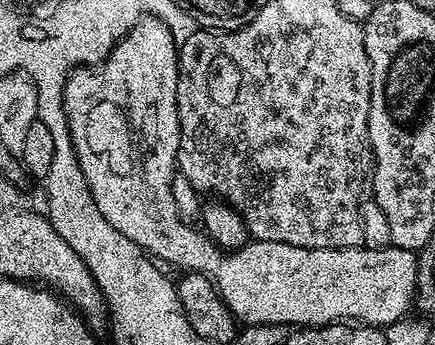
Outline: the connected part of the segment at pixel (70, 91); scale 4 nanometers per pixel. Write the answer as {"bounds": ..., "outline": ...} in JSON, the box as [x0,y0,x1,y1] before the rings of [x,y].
{"bounds":[65,16,417,328],"outline":[[[146,16],[139,19],[126,34],[121,37],[120,42],[113,47],[109,57],[96,68],[86,64],[73,71],[69,79],[65,81],[65,115],[71,132],[73,147],[79,160],[79,168],[83,168],[83,176],[87,176],[87,184],[91,188],[91,194],[95,200],[99,212],[111,224],[111,228],[119,228],[127,240],[135,240],[146,254],[162,263],[170,262],[173,266],[182,266],[185,272],[196,272],[205,274],[213,282],[218,296],[225,301],[225,306],[232,312],[238,323],[245,326],[253,325],[286,325],[292,324],[297,328],[316,328],[327,326],[334,322],[345,322],[348,320],[353,324],[364,324],[384,328],[393,322],[400,322],[410,313],[413,306],[413,293],[417,291],[417,254],[412,250],[401,250],[395,245],[384,246],[381,250],[367,250],[364,248],[350,248],[348,250],[312,250],[311,248],[299,248],[291,244],[279,244],[278,242],[258,242],[256,240],[246,241],[245,245],[238,250],[223,250],[210,240],[204,229],[195,227],[186,219],[182,218],[179,208],[175,204],[173,195],[173,183],[178,173],[177,153],[181,143],[181,129],[179,128],[179,112],[177,111],[177,85],[179,84],[179,43],[173,38],[173,34],[167,28],[167,24],[161,18]]]}

